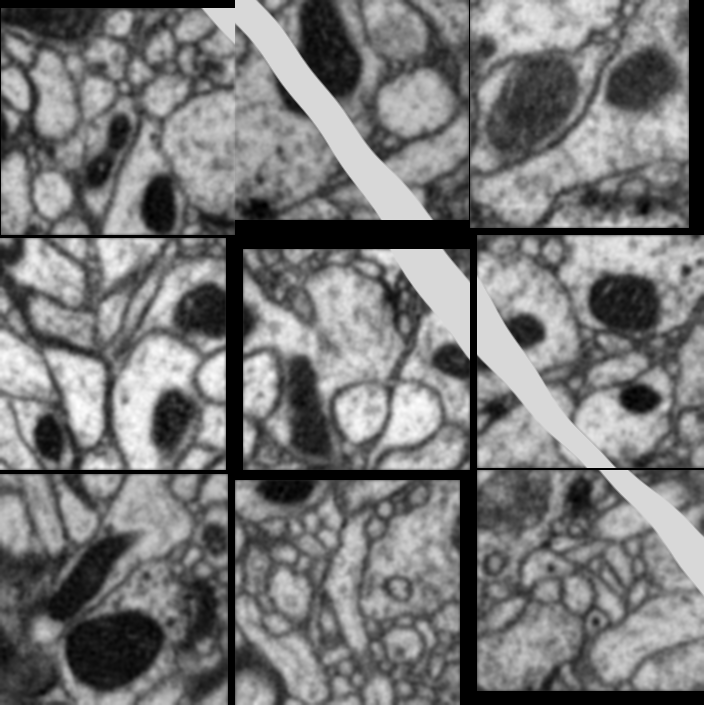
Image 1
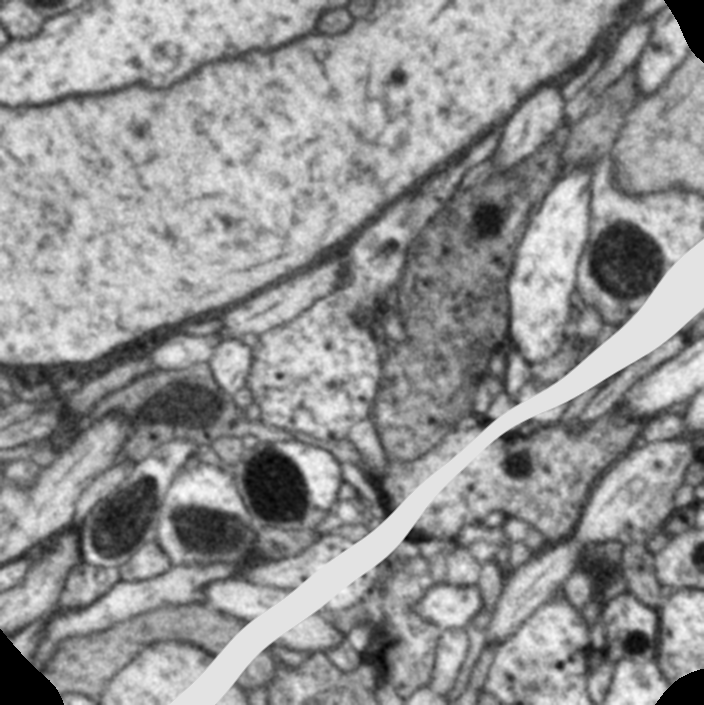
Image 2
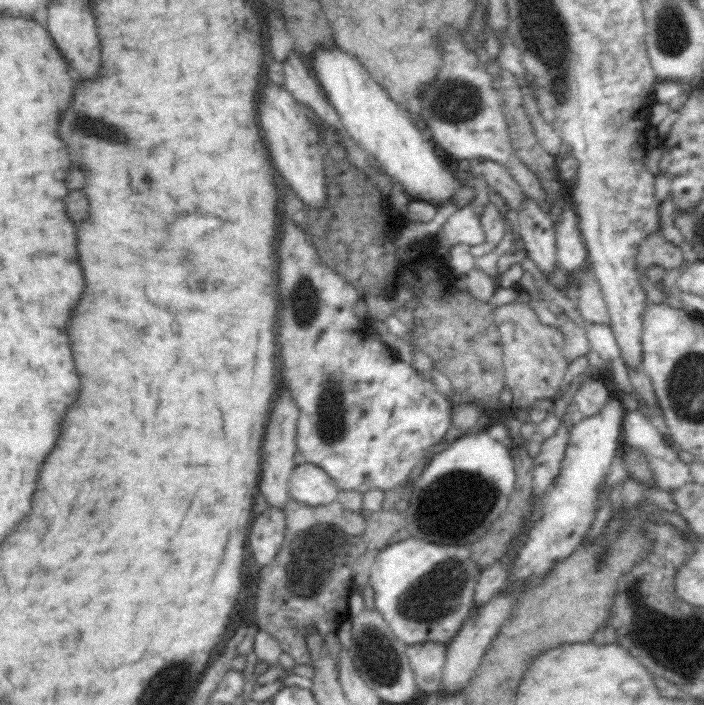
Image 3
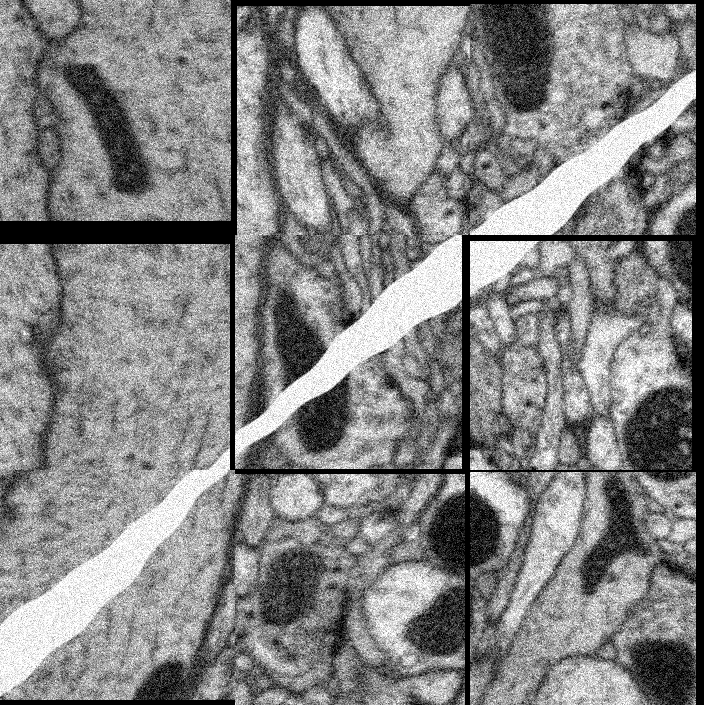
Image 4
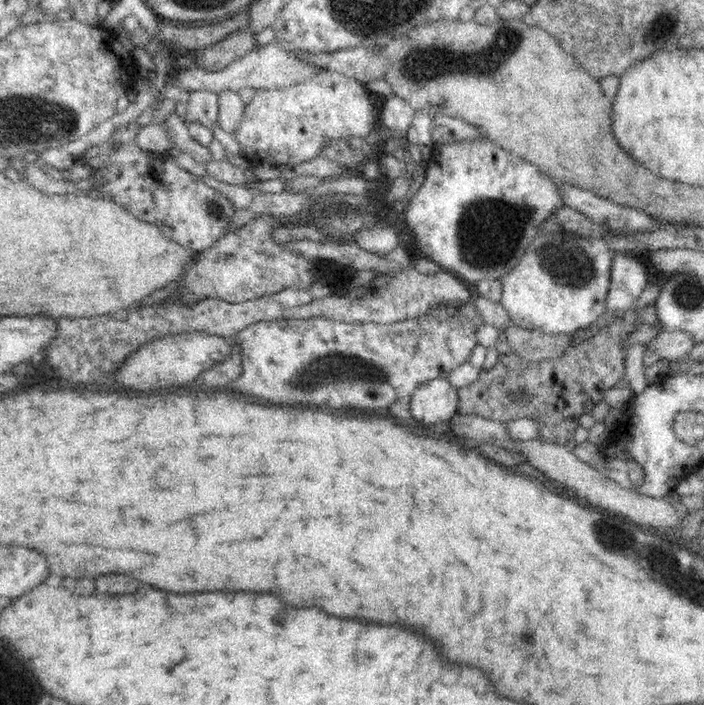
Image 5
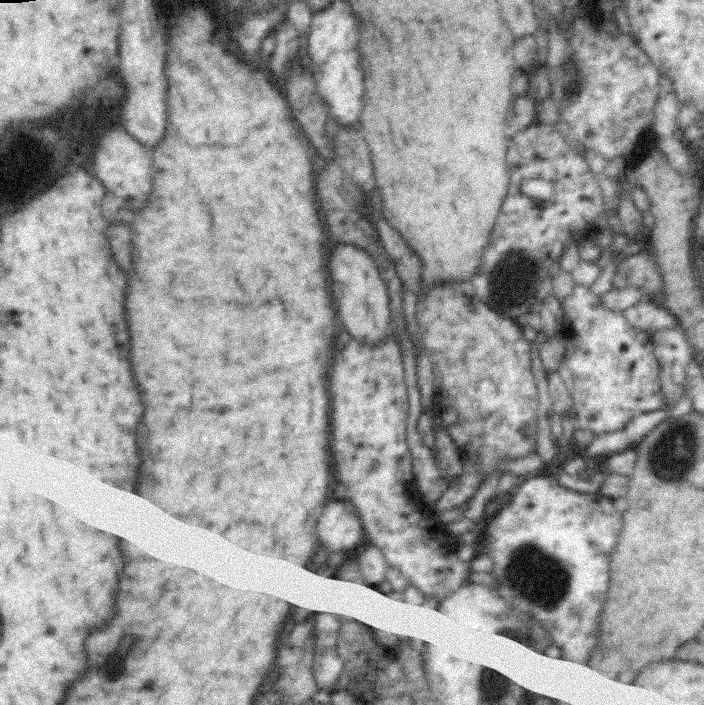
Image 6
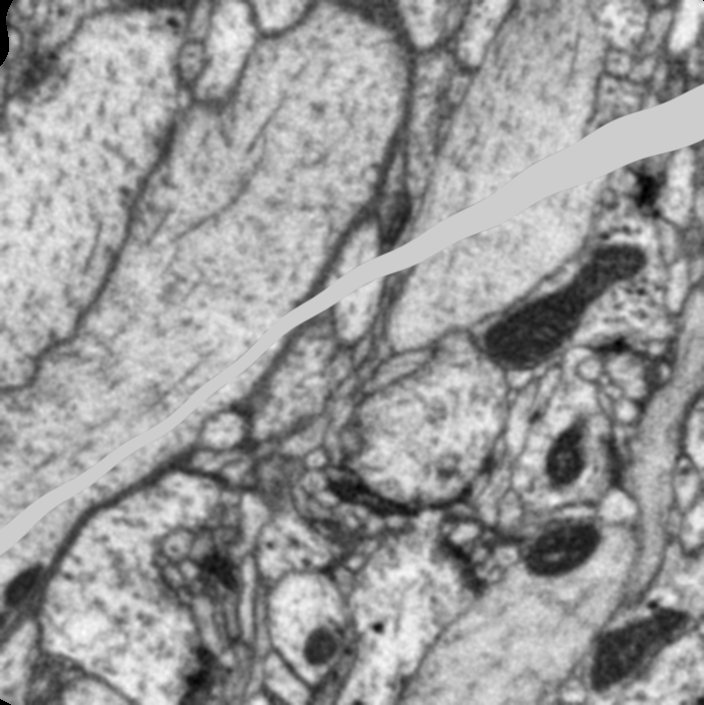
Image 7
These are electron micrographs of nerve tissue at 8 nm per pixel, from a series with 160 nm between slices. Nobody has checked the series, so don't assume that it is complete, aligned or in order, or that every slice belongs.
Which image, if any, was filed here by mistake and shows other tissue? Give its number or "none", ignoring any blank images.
1

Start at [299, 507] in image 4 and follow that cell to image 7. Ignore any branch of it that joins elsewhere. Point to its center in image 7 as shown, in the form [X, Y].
[226, 430]

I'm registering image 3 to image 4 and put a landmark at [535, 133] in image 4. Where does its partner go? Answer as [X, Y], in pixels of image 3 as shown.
[567, 144]

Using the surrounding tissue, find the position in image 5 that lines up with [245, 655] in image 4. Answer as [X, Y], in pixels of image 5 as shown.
[577, 442]

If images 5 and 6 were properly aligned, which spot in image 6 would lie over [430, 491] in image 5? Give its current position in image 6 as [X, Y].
[257, 537]

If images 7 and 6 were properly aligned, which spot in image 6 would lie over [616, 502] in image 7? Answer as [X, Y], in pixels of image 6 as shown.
[689, 383]

